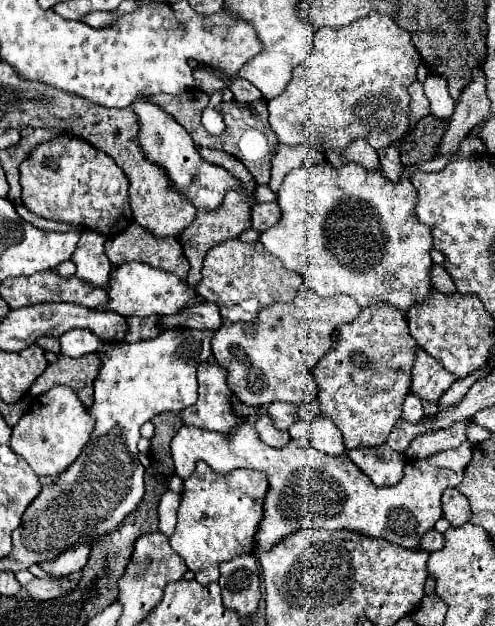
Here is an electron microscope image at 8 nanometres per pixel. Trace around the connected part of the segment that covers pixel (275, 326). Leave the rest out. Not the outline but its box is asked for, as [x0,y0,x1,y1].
[212,286,360,406]

